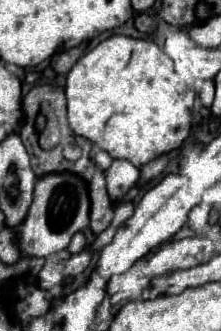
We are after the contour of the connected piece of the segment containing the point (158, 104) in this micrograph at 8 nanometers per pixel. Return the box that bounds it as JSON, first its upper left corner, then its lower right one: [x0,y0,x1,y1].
[66,36,196,168]

